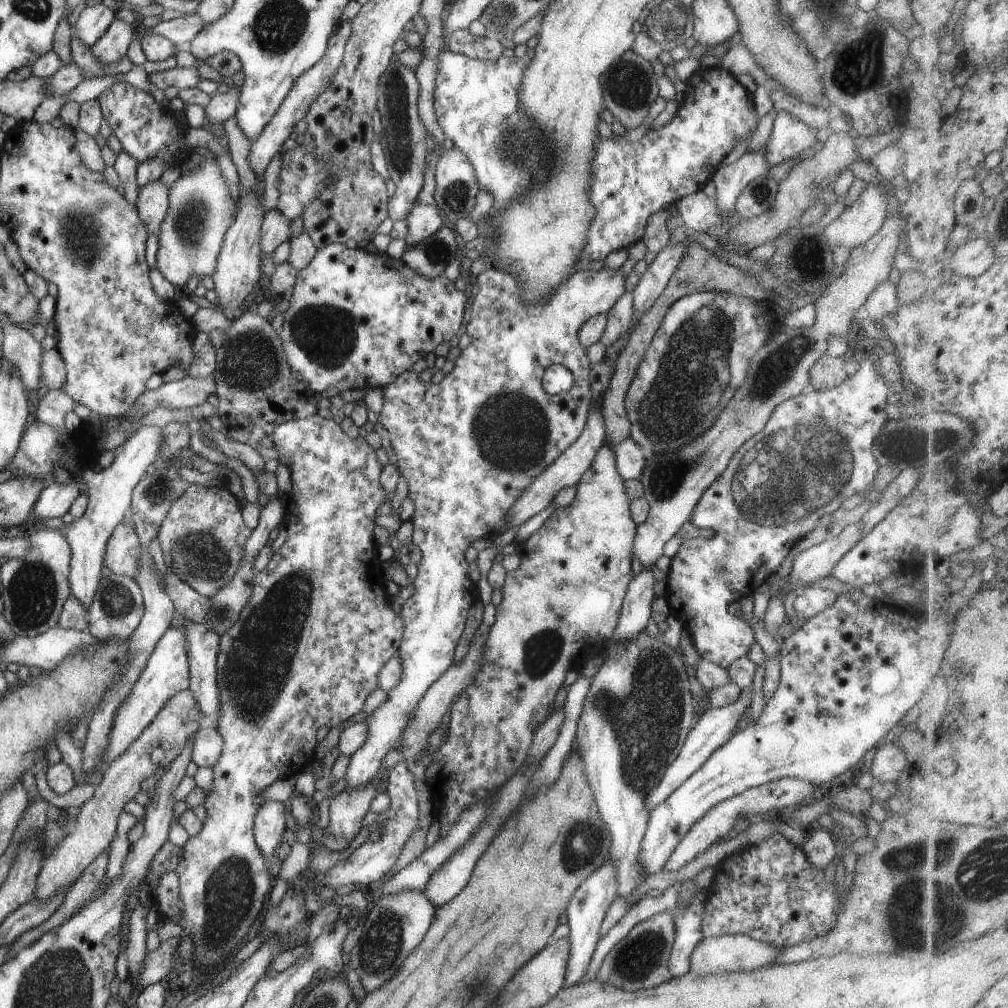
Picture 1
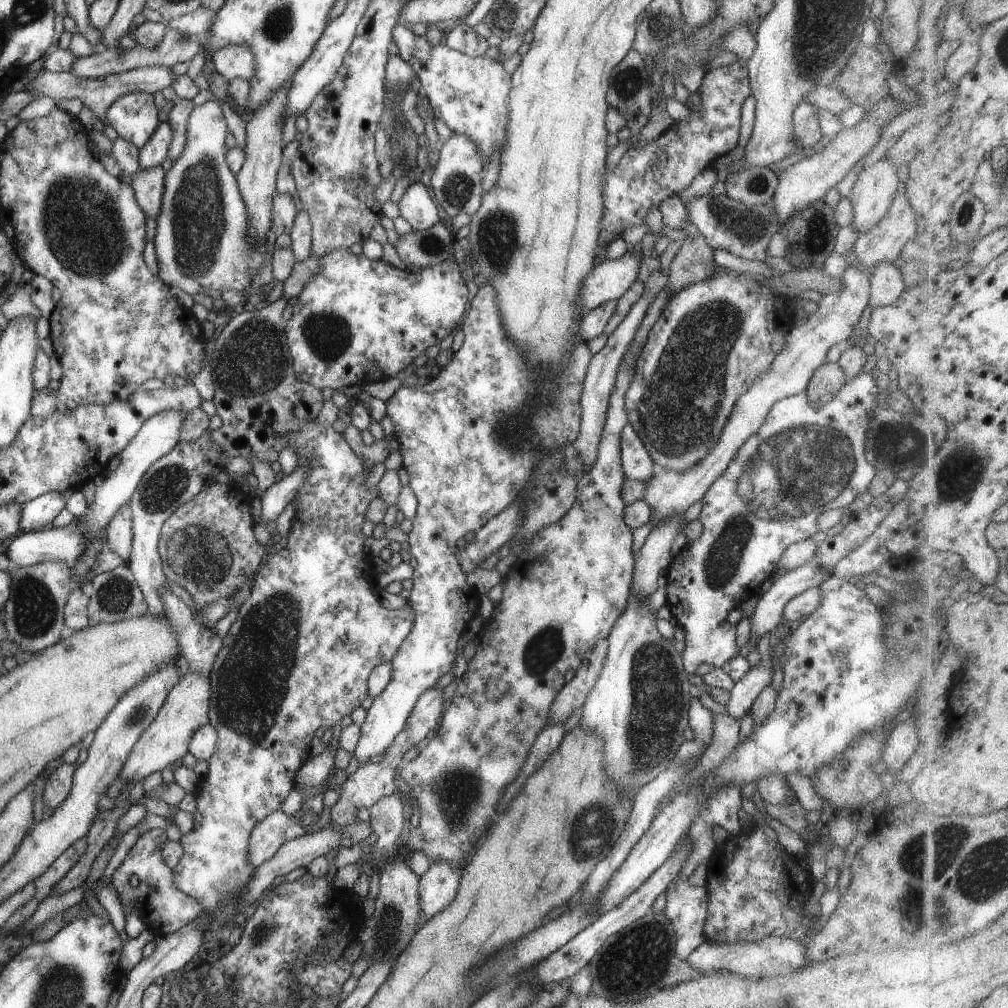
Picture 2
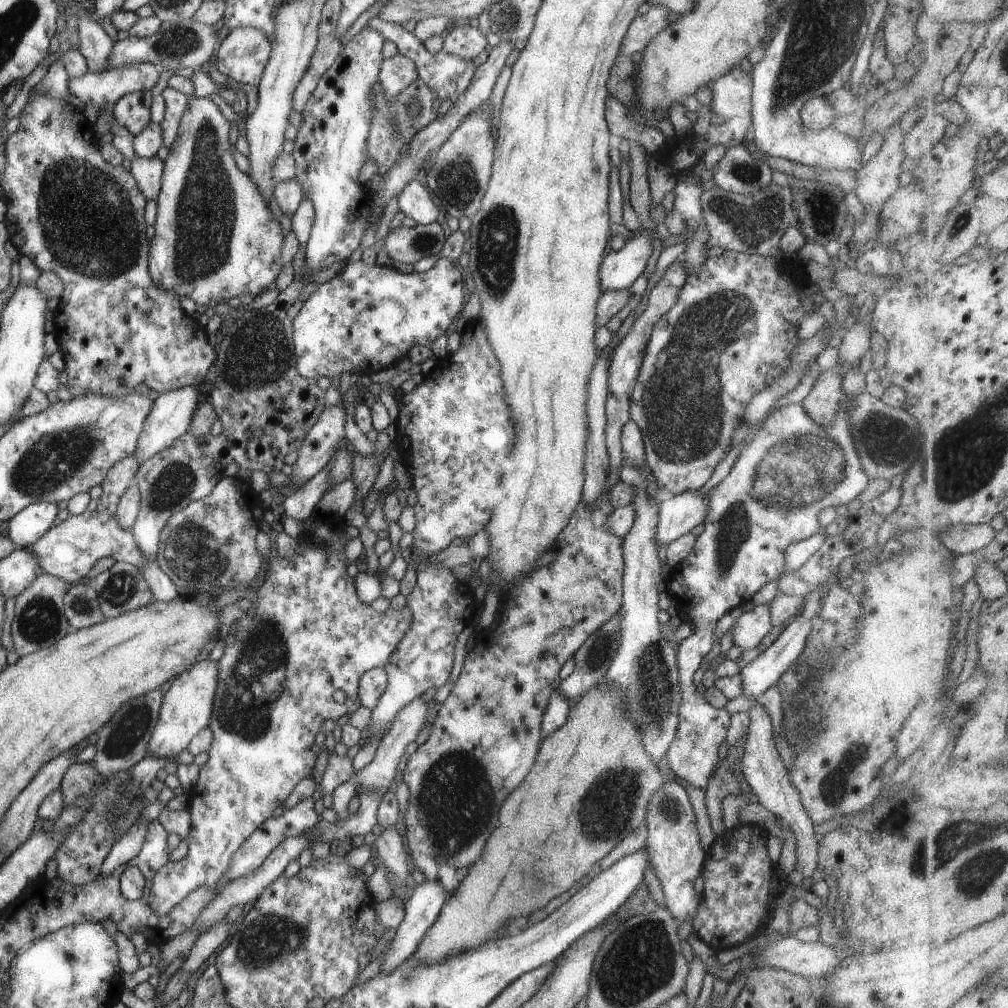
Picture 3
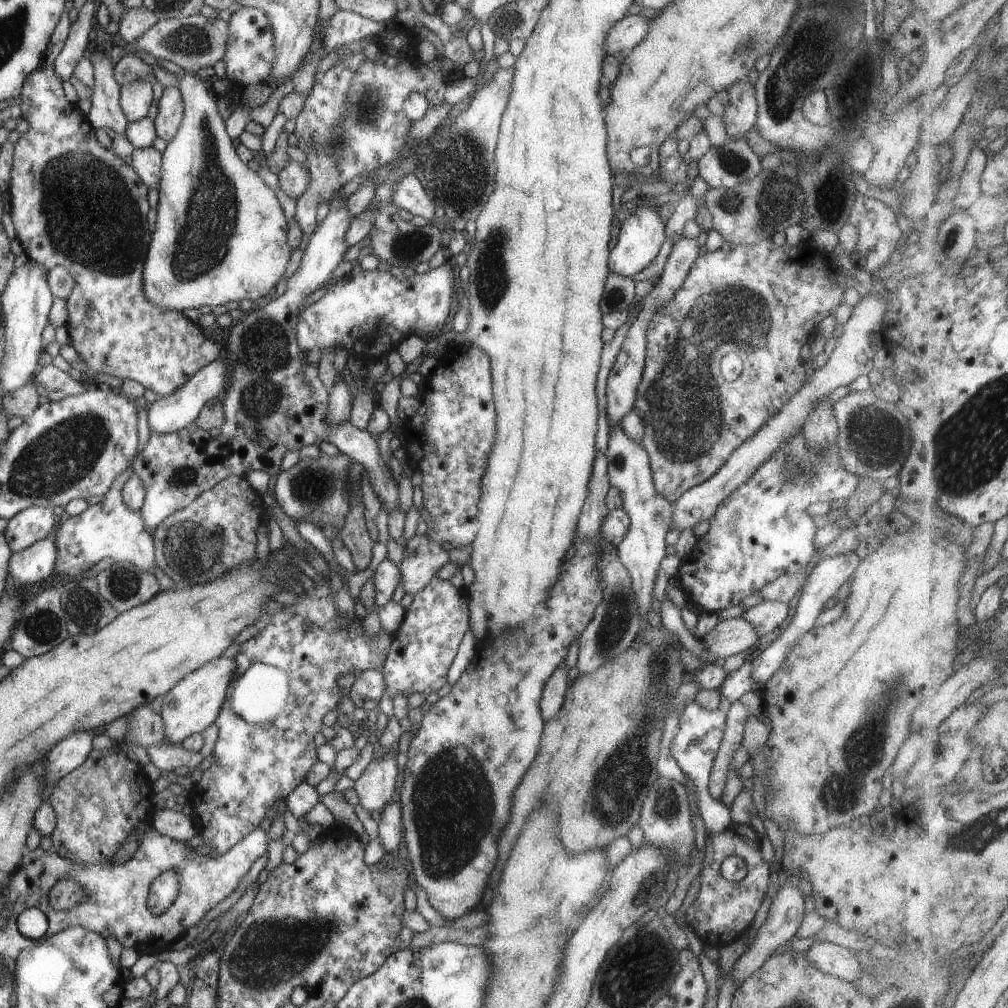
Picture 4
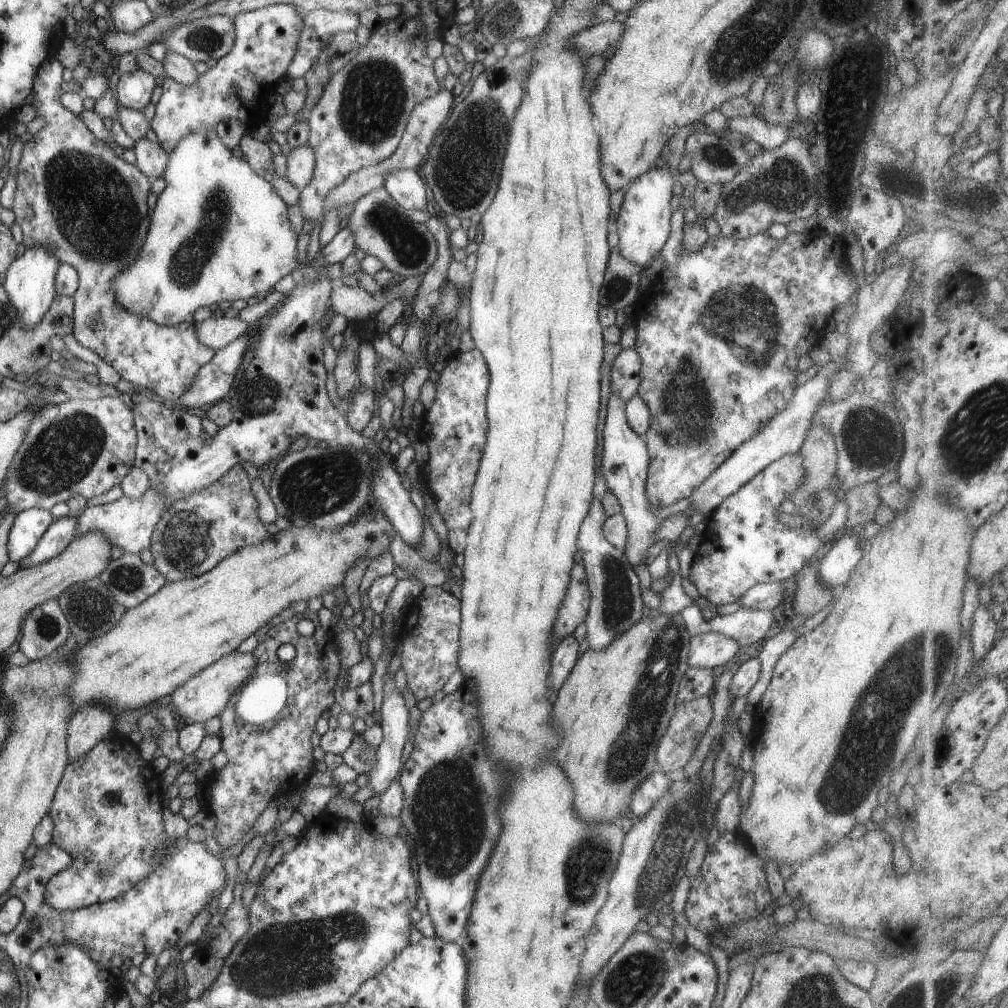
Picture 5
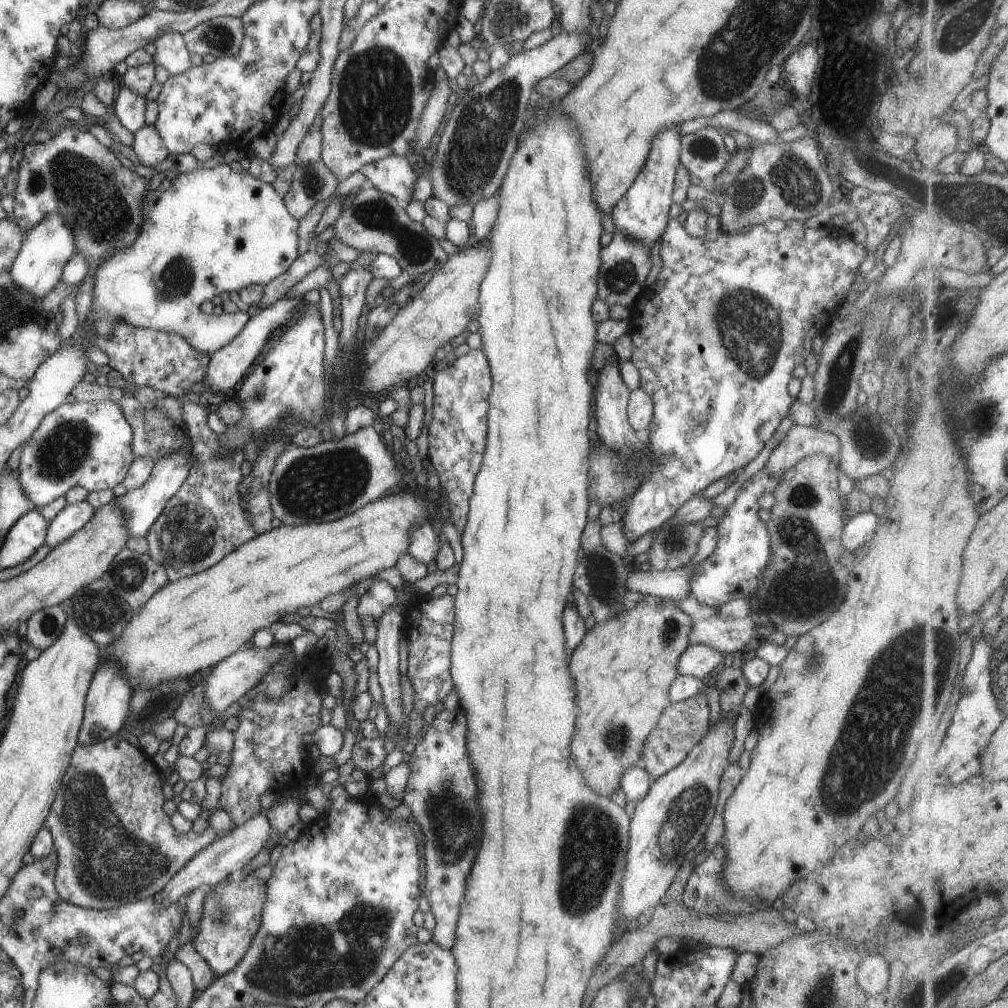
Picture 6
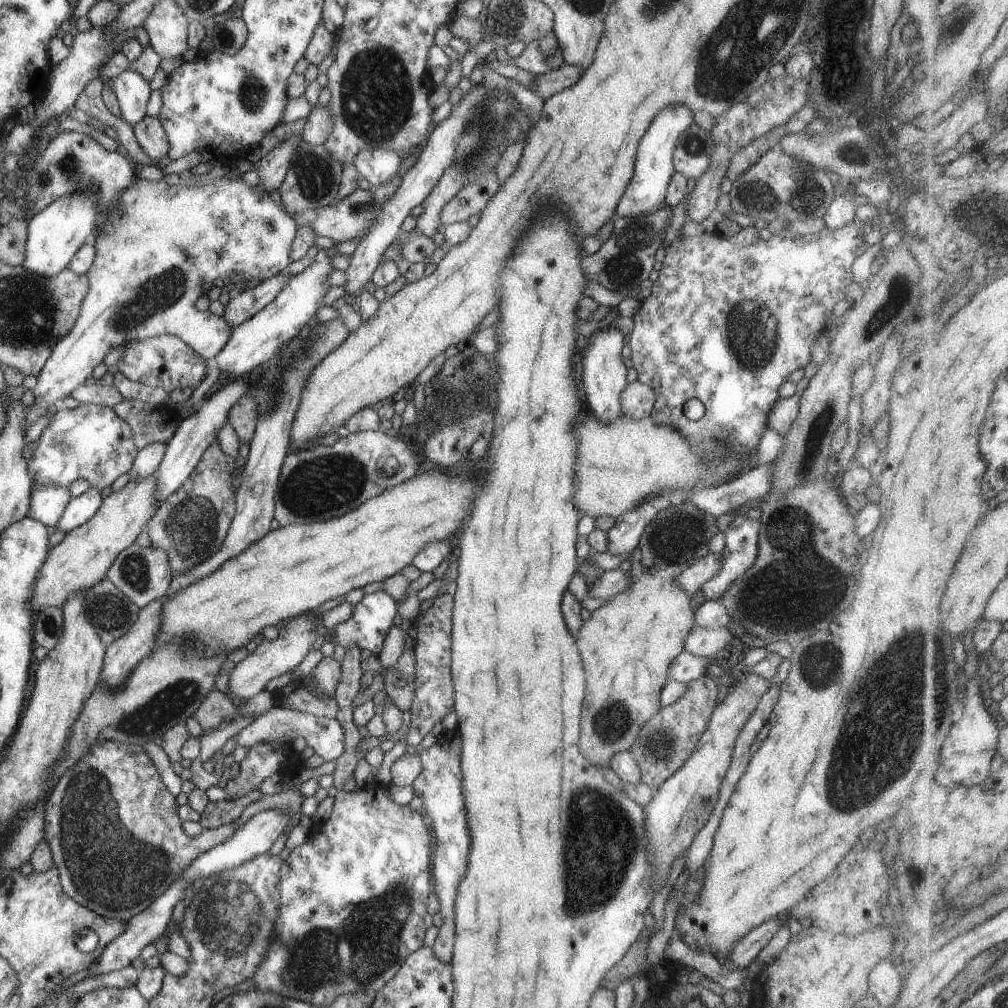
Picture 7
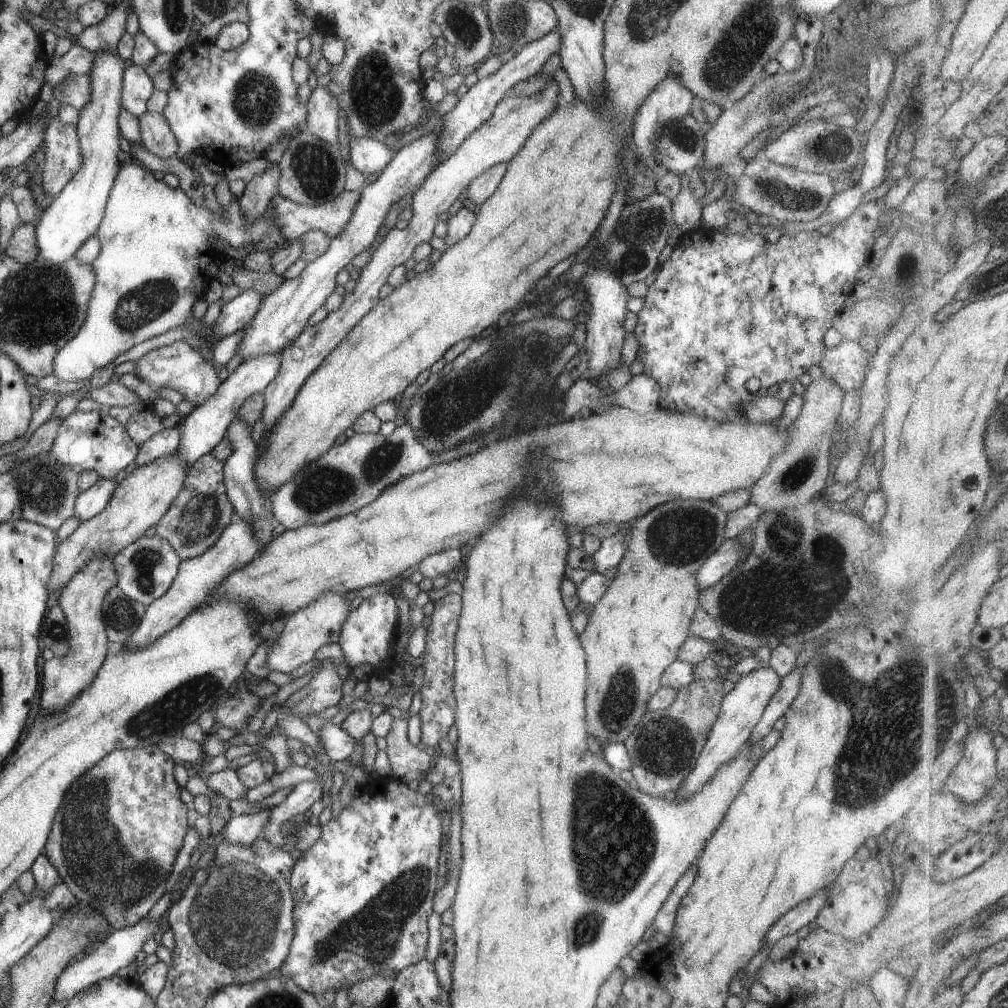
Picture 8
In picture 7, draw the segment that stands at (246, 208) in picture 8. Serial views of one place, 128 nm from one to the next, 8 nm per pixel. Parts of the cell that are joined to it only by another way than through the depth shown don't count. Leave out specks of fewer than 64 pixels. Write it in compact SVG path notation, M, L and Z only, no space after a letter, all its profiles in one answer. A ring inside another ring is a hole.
M290 135L283 138L274 150L271 150L256 164L258 176L260 176L259 186L266 192L272 192L281 188L282 182L290 169L292 154L298 150L296 146L302 142L300 135Z

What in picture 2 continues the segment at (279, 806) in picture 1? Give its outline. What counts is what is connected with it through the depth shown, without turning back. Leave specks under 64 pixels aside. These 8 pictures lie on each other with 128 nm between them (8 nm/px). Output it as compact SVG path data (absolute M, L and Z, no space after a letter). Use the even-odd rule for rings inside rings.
M281 809L261 820L251 832L249 853L250 864L258 868L289 840L308 833L308 827L301 825L296 817L286 815Z

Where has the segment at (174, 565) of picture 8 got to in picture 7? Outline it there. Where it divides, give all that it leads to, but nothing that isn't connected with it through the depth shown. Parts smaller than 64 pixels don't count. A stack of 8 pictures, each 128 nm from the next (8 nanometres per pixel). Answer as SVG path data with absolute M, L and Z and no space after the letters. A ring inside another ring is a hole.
M132 544L123 552L120 552L117 560L114 560L112 566L107 572L106 578L122 592L128 596L139 609L144 608L146 604L161 598L170 588L173 574L168 564L168 552L155 546L138 546Z

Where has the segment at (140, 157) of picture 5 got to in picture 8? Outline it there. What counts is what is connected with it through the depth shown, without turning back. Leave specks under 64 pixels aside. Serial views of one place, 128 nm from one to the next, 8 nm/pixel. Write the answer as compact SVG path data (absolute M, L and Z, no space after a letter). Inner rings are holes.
M146 111L139 116L141 144L160 158L172 158L177 154L179 144L165 116Z

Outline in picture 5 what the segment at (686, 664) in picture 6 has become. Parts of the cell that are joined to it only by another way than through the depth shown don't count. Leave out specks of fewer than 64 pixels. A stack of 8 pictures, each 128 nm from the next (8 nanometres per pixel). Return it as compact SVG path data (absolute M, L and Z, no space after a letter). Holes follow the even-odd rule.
M707 632L691 638L688 664L699 669L712 669L724 666L738 652L741 644L729 636Z

